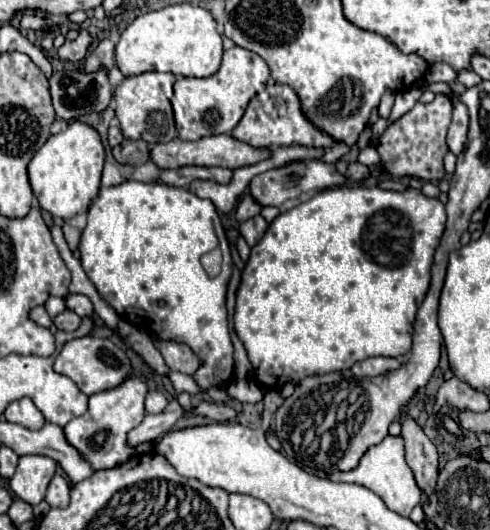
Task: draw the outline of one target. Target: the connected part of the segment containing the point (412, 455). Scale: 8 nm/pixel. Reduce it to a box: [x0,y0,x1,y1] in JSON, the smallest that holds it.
[402,417,438,495]

